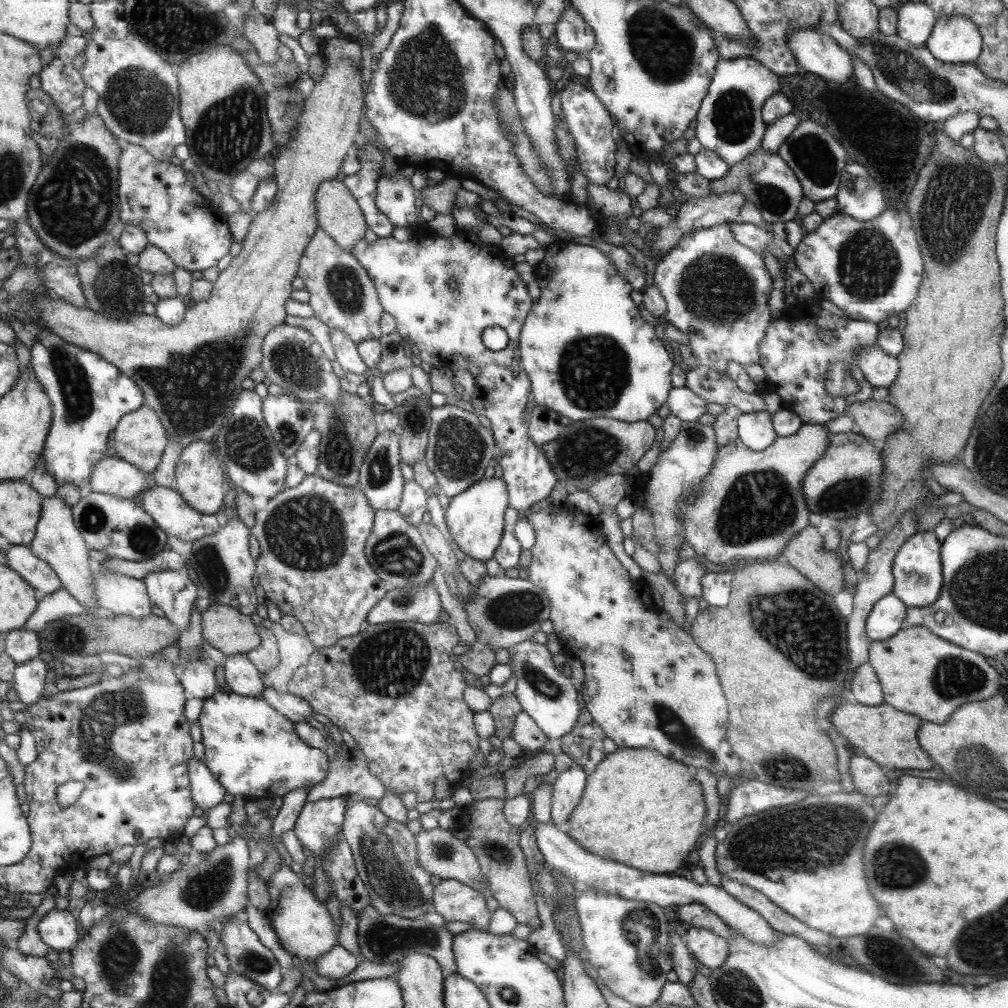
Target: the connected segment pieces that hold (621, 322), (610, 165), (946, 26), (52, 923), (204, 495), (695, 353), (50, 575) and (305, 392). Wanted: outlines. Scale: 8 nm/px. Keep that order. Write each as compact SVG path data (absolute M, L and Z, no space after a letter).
M557 240L545 249L545 257L534 268L541 295L537 298L538 302L532 305L532 309L530 309L526 317L519 349L522 368L526 371L526 375L530 376L530 381L533 382L533 393L536 402L569 418L571 421L602 417L626 421L627 423L637 423L638 421L647 421L648 416L656 414L658 408L669 399L668 394L670 394L670 388L672 388L670 370L674 368L674 360L670 358L670 354L666 352L666 348L662 346L658 336L654 334L654 328L644 322L644 318L640 316L638 306L630 300L632 290L628 290L628 280L618 272L617 265L604 253L592 246L578 244L575 241Z
M567 78L561 84L562 119L568 132L576 141L577 159L580 170L589 183L606 185L615 176L617 147L612 138L613 119L609 111L600 103L596 94L584 80L575 81Z
M938 16L925 44L938 60L948 64L975 63L981 56L984 37L970 17Z
M52 909L42 919L39 929L44 942L65 956L71 955L83 939L78 918L68 910Z
M194 441L186 446L178 459L175 479L176 491L200 514L214 515L220 510L224 498L224 470L212 442Z
M730 223L682 235L680 243L656 265L652 282L660 289L668 305L664 316L666 322L688 336L688 343L674 346L683 368L690 370L704 365L728 376L730 363L738 363L745 369L749 364L760 364L761 342L772 322L769 295L773 292L773 275L766 268L761 253L736 240Z
M11 545L7 564L24 576L40 595L54 595L63 588L63 581L53 565L39 557L32 546Z
M282 324L266 335L261 368L265 372L266 383L280 386L290 394L297 394L304 403L312 404L318 399L336 403L340 396L338 376L332 372L330 360L324 356L320 344L310 336L310 332L301 327Z

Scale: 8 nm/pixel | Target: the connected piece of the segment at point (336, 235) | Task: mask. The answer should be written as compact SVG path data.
M328 180L317 190L317 223L342 249L352 252L366 234L357 197L340 180Z

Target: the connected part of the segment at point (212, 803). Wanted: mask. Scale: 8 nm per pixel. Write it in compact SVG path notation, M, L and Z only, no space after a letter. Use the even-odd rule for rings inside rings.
M197 758L189 760L189 773L192 777L194 804L201 812L222 804L226 789L212 775L208 766Z

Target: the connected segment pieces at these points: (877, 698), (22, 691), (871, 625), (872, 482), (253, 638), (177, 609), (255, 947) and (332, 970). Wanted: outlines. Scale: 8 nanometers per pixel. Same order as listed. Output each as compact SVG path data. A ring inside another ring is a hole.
M869 662L864 663L852 675L851 688L857 702L872 707L881 706L884 694L873 666Z
M38 658L24 665L18 665L13 686L24 704L36 704L48 695L48 664Z
M893 593L878 600L866 619L867 636L872 641L893 638L903 628L907 607Z
M860 432L829 433L829 444L822 458L806 472L802 480L806 500L810 509L821 516L855 518L869 514L881 500L884 490L885 461L881 449L874 447Z
M213 602L206 612L202 613L203 641L218 649L224 656L247 654L261 645L260 627L253 624L250 616L229 605Z
M168 570L148 574L143 578L150 598L162 612L166 613L166 619L179 631L186 631L191 622L191 612L198 599L198 588L186 574L186 571Z
M232 916L222 924L219 935L231 972L248 977L267 991L276 990L283 978L280 966L246 922Z
M339 944L333 950L326 951L326 954L316 961L314 969L326 978L342 978L342 976L348 976L352 971L357 970L359 962L358 956L354 956Z

